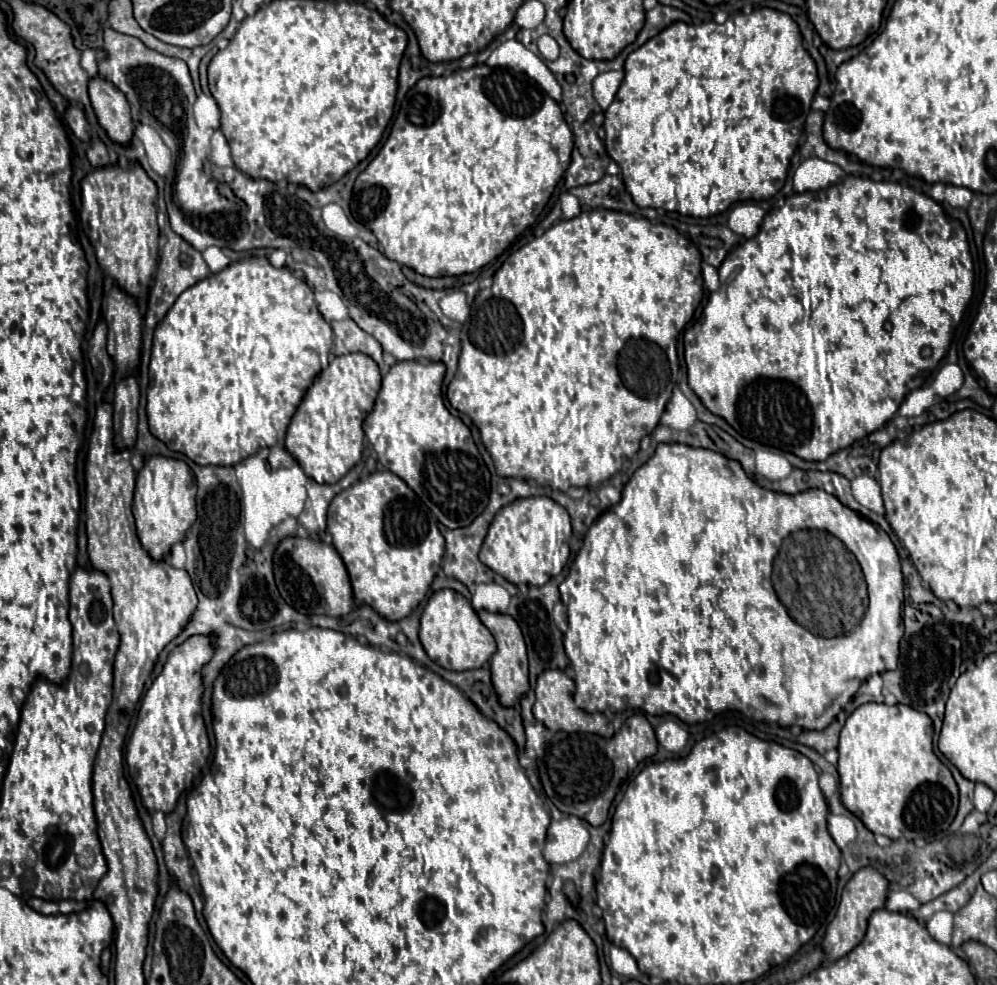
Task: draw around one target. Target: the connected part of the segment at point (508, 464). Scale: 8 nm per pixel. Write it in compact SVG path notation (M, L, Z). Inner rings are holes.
M593 208L593 210L583 210L581 216L575 216L571 220L559 220L557 224L553 224L549 230L545 230L539 238L531 240L529 244L525 244L523 248L519 248L515 254L511 254L503 266L495 272L493 276L493 286L491 288L485 288L479 292L479 296L475 296L473 304L471 304L471 320L469 320L469 328L467 328L467 334L461 338L461 348L459 356L459 366L457 366L457 372L455 372L455 378L451 380L449 388L447 388L447 398L451 402L453 408L465 412L473 424L479 428L481 432L481 442L485 444L487 452L491 454L493 462L495 462L495 470L499 476L503 478L525 478L525 480L533 480L541 486L549 486L553 490L561 490L561 492L567 492L571 486L595 486L595 484L601 484L605 480L609 480L613 474L617 474L625 462L625 458L631 458L637 450L639 450L639 442L643 436L651 434L655 430L655 426L659 424L661 420L661 414L665 410L665 404L671 396L671 368L669 368L669 360L667 360L667 348L671 344L677 342L681 330L685 328L685 324L693 318L693 312L697 308L697 304L701 302L703 298L703 276L701 276L701 254L697 252L697 246L691 244L687 240L687 246L685 246L685 238L671 226L665 226L665 224L653 224L649 222L647 218L635 218L631 214L623 214L623 212L609 212L607 208Z

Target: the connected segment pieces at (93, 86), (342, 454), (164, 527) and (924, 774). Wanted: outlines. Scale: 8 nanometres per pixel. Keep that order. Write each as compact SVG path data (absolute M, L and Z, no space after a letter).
M95 76L89 80L89 98L99 124L107 130L111 140L127 144L133 136L135 122L131 118L131 108L125 94L109 84L109 80Z
M361 352L347 354L347 356L335 356L331 358L329 366L321 370L313 386L307 390L303 402L299 404L297 412L293 414L291 424L287 428L287 436L285 436L285 450L299 462L299 466L309 478L313 478L319 484L335 484L361 460L363 440L365 440L363 420L371 412L379 388L381 388L379 368L373 362L373 358Z
M149 456L143 468L137 472L133 516L137 522L137 534L143 548L155 560L163 560L175 542L185 538L185 532L195 522L195 476L183 460L167 456Z
M861 704L845 722L839 735L839 793L843 806L859 816L873 834L897 838L923 838L927 842L943 838L957 814L959 792L951 770L933 752L933 722L927 714L905 704Z

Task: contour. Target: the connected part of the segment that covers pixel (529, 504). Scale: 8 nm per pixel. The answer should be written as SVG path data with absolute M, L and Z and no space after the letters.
M547 496L517 498L497 512L481 546L481 562L511 584L543 586L569 560L571 522L567 510Z

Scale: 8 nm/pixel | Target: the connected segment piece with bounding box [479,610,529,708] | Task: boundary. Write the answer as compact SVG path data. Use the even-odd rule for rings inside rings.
M479 610L479 618L491 630L491 634L495 636L495 642L497 642L497 652L491 656L491 680L493 680L495 692L499 696L501 706L511 708L529 690L529 680L527 680L527 650L525 650L521 628L507 614L491 614L487 610Z

